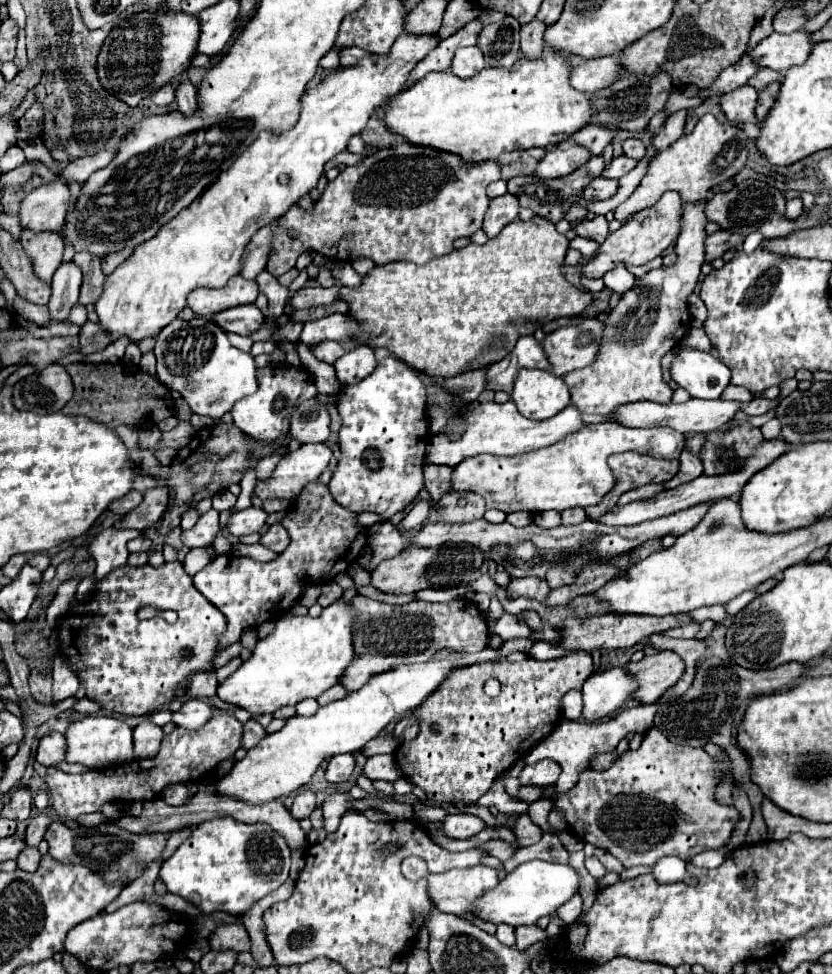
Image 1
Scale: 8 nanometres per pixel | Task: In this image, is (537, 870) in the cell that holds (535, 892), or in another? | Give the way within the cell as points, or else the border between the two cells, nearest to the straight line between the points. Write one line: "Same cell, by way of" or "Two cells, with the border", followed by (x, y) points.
Same cell, by way of (531, 887)

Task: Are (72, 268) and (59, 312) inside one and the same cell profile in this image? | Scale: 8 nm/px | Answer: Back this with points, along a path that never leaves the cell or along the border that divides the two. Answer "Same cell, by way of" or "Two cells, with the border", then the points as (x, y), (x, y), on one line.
Same cell, by way of (69, 301)

